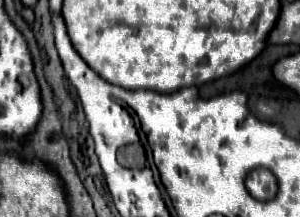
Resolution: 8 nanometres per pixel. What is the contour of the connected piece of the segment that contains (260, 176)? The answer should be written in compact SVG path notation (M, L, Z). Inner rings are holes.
M269 169L249 171L249 175L245 179L245 187L259 201L267 201L277 195L277 179Z

